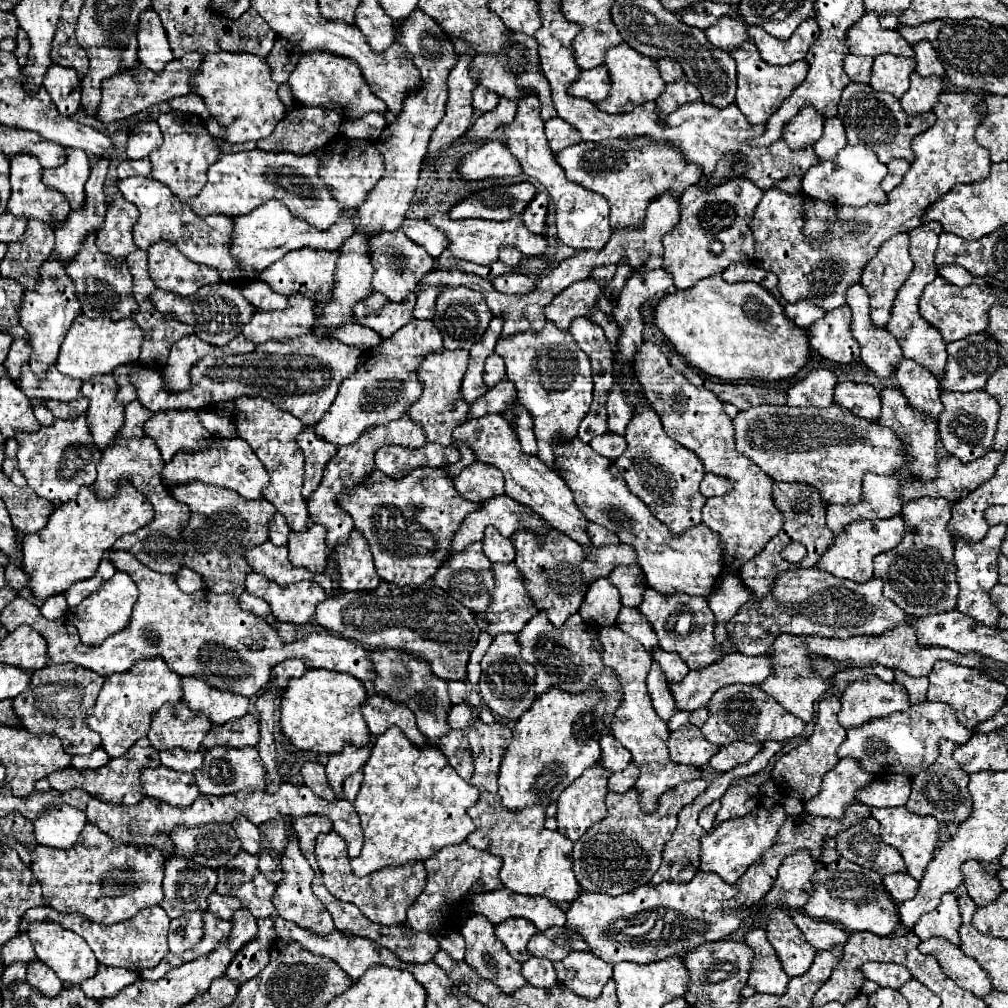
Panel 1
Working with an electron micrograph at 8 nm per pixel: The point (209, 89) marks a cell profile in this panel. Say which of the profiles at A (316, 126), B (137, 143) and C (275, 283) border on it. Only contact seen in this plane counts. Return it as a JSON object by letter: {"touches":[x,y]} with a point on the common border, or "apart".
{"A":{"touches":[274,128]},"B":"apart","C":"apart"}

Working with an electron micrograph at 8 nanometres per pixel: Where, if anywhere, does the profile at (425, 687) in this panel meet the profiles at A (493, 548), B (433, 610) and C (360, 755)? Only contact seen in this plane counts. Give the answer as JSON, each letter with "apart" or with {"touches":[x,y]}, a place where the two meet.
{"A":"apart","B":{"touches":[414,655]},"C":"apart"}

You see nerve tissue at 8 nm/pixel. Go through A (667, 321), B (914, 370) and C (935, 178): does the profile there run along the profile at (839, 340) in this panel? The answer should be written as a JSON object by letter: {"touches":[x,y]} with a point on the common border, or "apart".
{"A":{"touches":[809,340]},"B":"apart","C":{"touches":[835,308]}}

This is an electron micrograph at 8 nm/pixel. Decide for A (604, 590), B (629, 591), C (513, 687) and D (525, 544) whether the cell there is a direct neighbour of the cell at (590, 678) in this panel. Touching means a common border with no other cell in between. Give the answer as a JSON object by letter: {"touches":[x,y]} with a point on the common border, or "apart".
{"A":{"touches":[587,622]},"B":"apart","C":{"touches":[527,662]},"D":{"touches":[551,622]}}

